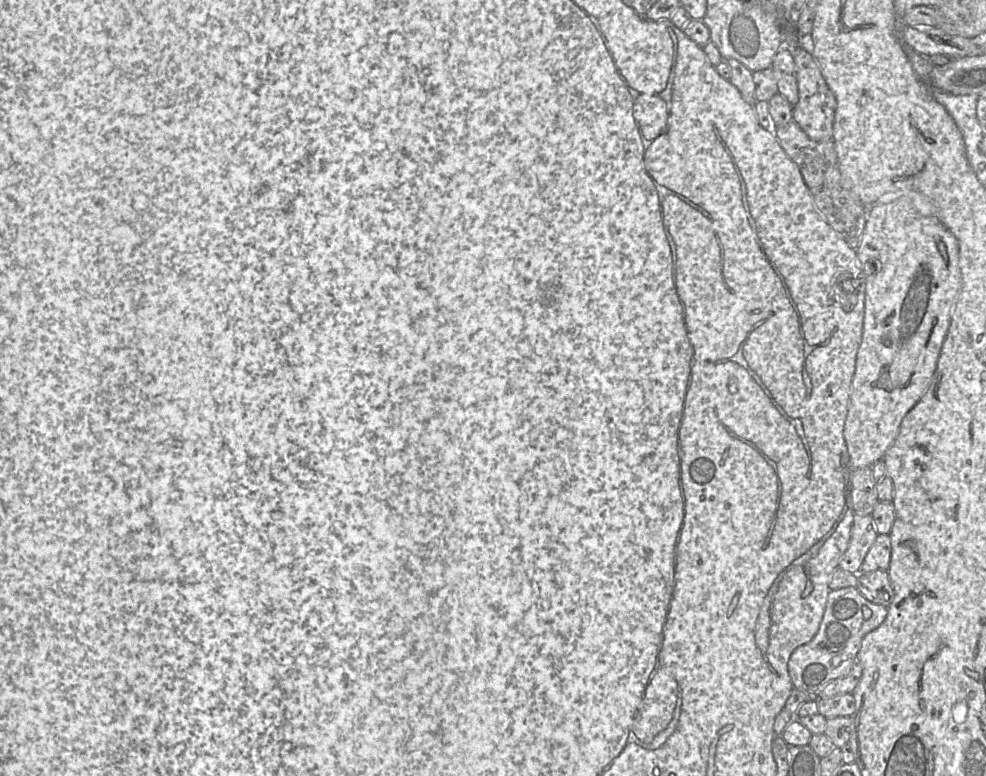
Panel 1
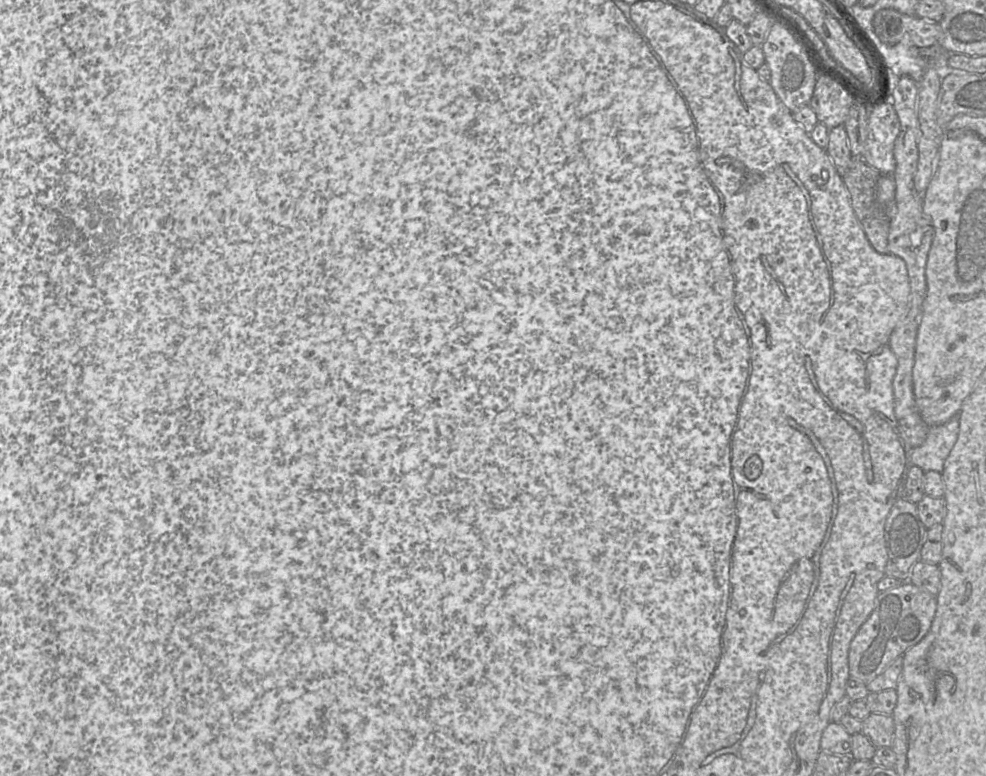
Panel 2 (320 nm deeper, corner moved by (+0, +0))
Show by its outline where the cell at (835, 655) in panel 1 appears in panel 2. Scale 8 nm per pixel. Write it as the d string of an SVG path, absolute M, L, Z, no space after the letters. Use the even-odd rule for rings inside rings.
M909 582L879 592L872 613L850 645L848 660L850 680L866 685L880 675L890 663L901 658L929 632L936 609L936 596Z

